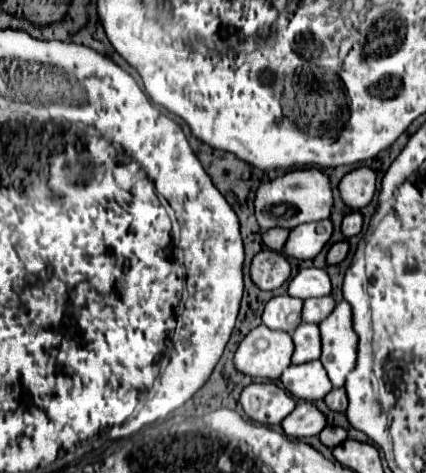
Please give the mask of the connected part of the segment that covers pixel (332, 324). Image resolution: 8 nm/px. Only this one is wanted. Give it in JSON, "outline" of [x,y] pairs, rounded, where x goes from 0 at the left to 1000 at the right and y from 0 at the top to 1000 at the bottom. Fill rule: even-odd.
{"outline":[[[798,636],[789,653],[751,683],[756,772],[784,818],[803,818],[812,793],[836,776],[840,708],[826,696],[826,649]]]}

